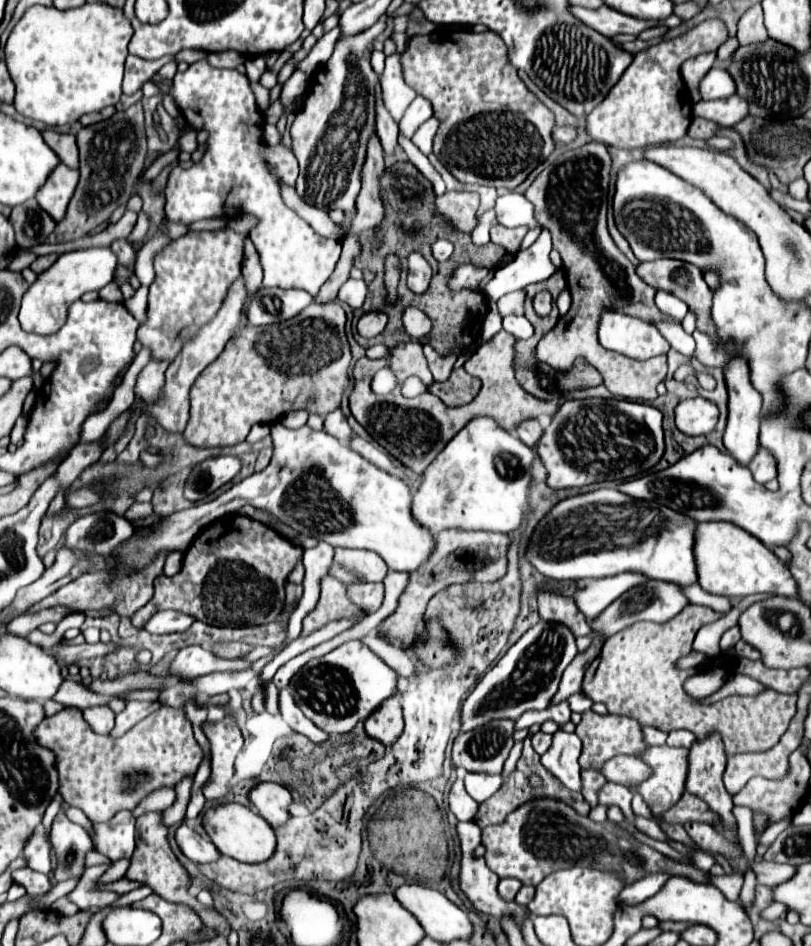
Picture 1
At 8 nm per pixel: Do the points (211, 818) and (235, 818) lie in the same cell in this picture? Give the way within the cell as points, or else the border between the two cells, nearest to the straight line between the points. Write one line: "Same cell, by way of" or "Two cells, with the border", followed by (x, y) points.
Same cell, by way of (223, 821)

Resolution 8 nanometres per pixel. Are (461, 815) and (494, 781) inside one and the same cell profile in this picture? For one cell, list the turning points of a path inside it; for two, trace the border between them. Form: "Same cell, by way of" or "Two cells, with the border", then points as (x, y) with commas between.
Two cells, with the border (462, 777), (466, 791), (480, 805)

